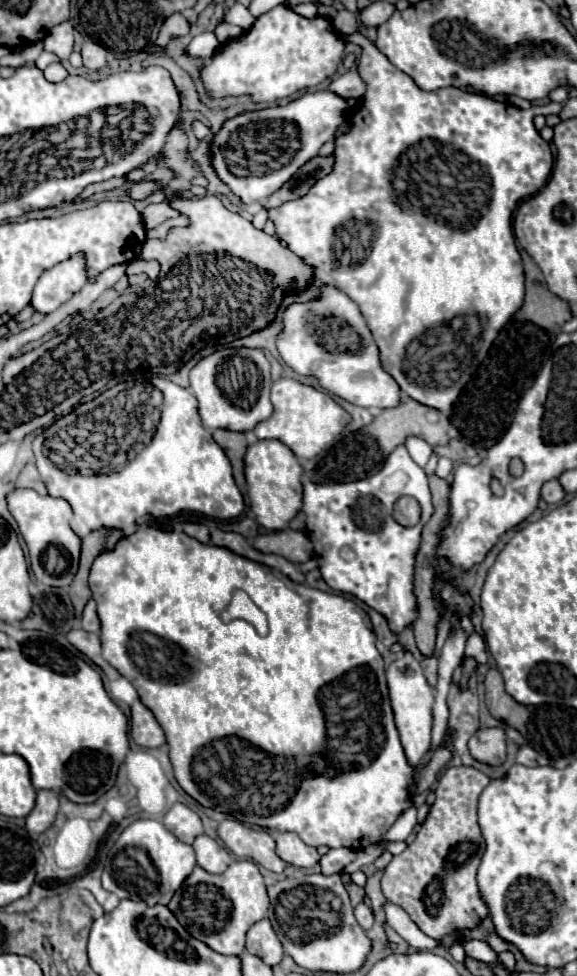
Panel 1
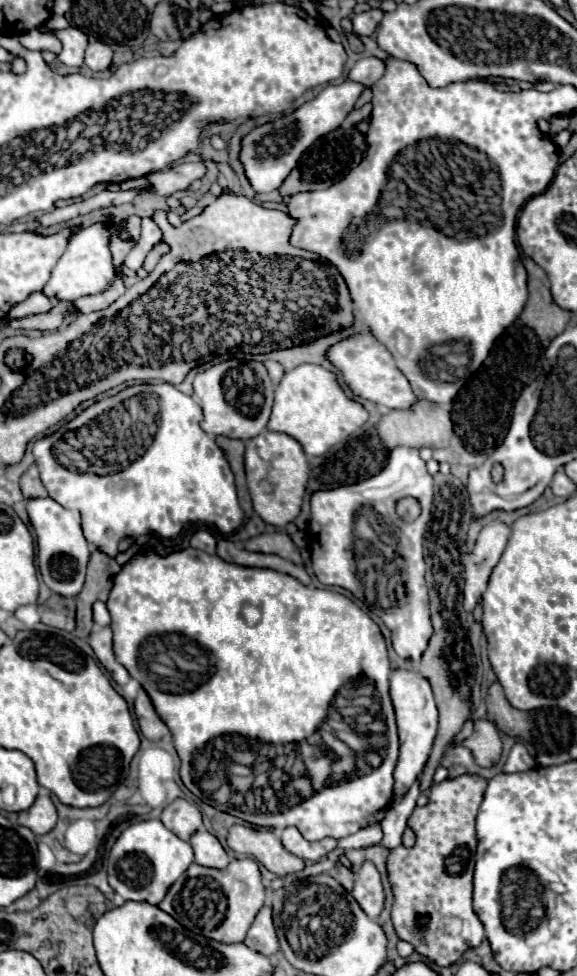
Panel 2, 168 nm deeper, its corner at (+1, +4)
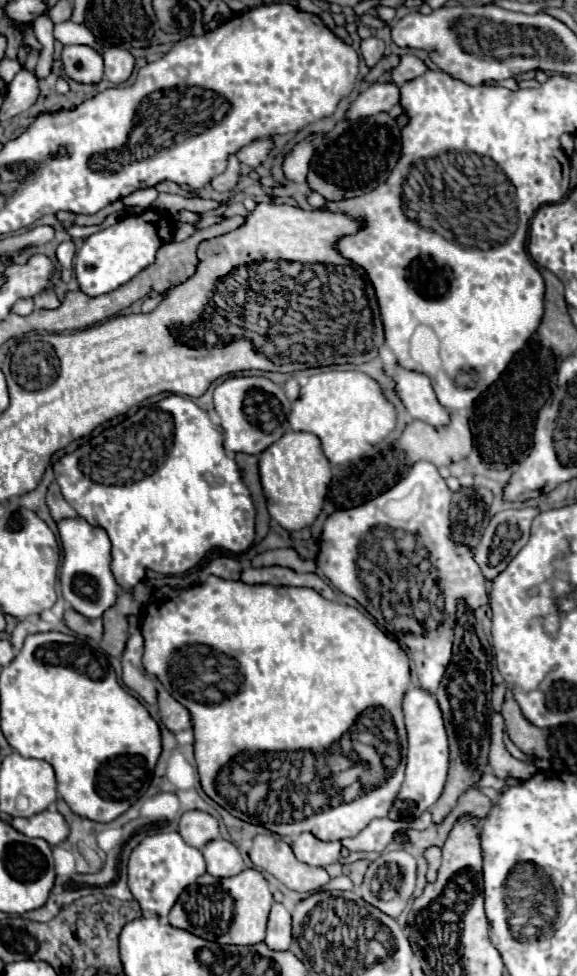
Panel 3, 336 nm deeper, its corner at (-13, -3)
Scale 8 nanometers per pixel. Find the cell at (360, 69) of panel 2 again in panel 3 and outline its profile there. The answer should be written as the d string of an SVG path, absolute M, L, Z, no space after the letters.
M406 54L406 56L402 56L400 64L392 70L392 78L396 84L402 84L402 82L408 82L416 76L422 76L426 70L428 70L428 66L424 64L424 60L420 60L414 54Z

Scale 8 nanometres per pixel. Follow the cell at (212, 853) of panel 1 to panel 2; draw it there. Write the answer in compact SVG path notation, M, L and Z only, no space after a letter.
M198 831L190 839L196 855L196 863L204 867L214 867L214 869L224 869L230 863L230 857L226 855L224 847L220 841L208 833L208 831Z

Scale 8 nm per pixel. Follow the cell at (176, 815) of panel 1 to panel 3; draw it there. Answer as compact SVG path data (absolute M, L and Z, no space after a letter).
M190 810L182 814L178 834L182 840L194 848L204 848L208 842L216 840L220 836L218 832L218 822L214 816L200 812L200 810Z

